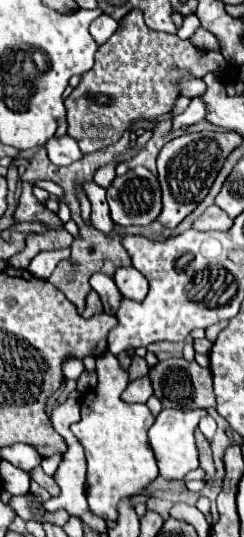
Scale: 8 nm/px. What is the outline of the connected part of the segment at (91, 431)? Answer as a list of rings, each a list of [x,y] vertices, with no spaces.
[[[106,352],[100,358],[96,358],[96,374],[98,374],[98,386],[94,392],[88,392],[82,396],[82,420],[78,424],[72,424],[70,430],[72,434],[80,440],[84,452],[86,452],[86,462],[88,462],[88,506],[90,512],[100,516],[100,518],[118,518],[116,506],[120,504],[122,498],[130,498],[134,494],[140,494],[148,488],[152,480],[158,478],[158,466],[156,458],[152,452],[152,446],[148,442],[148,430],[154,422],[154,416],[150,414],[146,404],[126,404],[120,396],[128,386],[128,374],[120,368],[118,360],[114,354]]]

